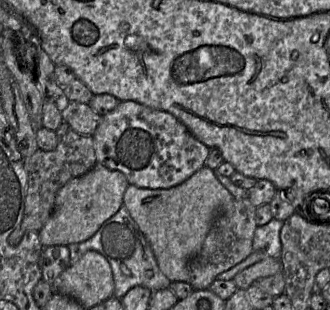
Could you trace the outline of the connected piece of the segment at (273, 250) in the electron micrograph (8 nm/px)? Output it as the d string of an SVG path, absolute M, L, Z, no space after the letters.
M274 218L263 226L257 226L252 242L252 252L234 267L220 273L217 280L231 280L238 272L268 257L280 258L282 226L283 221Z

